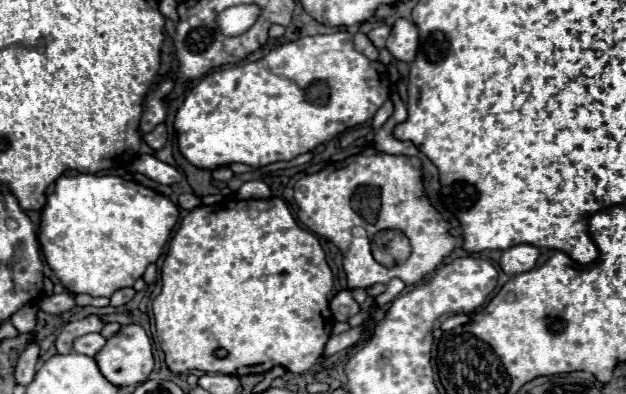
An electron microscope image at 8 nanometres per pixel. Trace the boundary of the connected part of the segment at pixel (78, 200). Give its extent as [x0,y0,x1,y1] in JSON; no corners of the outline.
[38,174,176,298]

